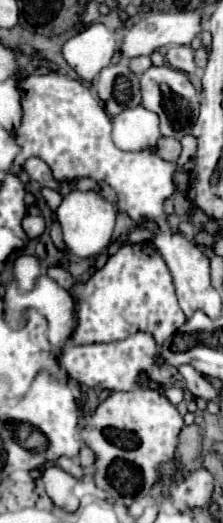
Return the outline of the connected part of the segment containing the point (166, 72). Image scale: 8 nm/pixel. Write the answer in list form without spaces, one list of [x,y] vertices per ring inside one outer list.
[[[150,66],[140,76],[140,88],[142,88],[142,106],[160,116],[162,136],[172,136],[180,140],[192,132],[192,126],[196,124],[196,118],[198,118],[200,100],[184,72],[168,68],[168,66]]]

